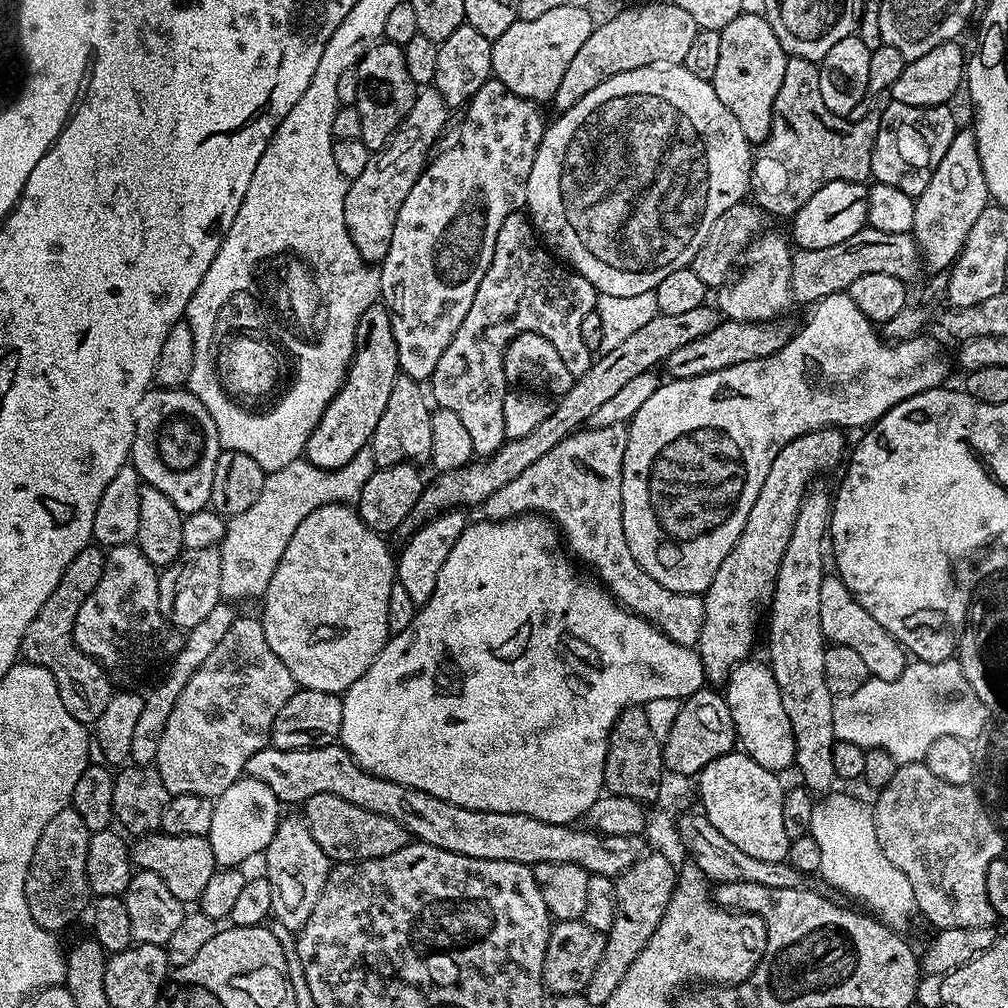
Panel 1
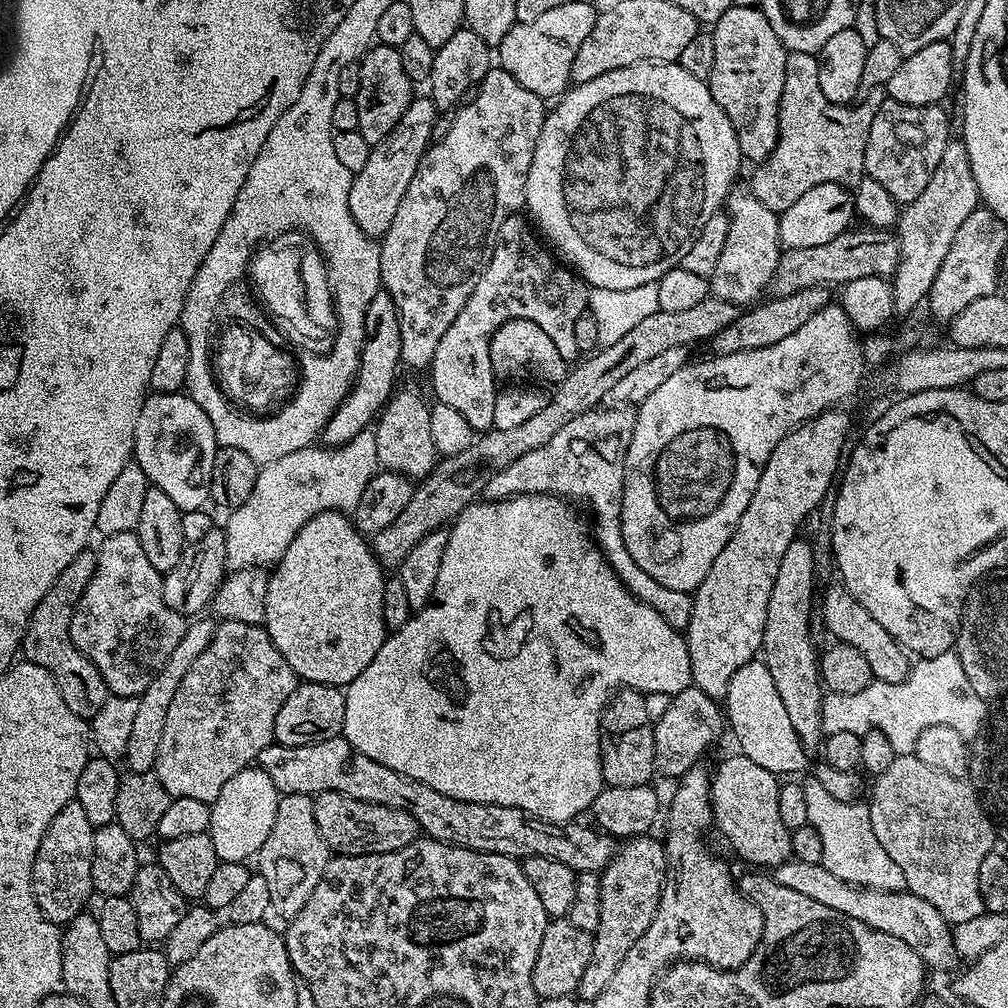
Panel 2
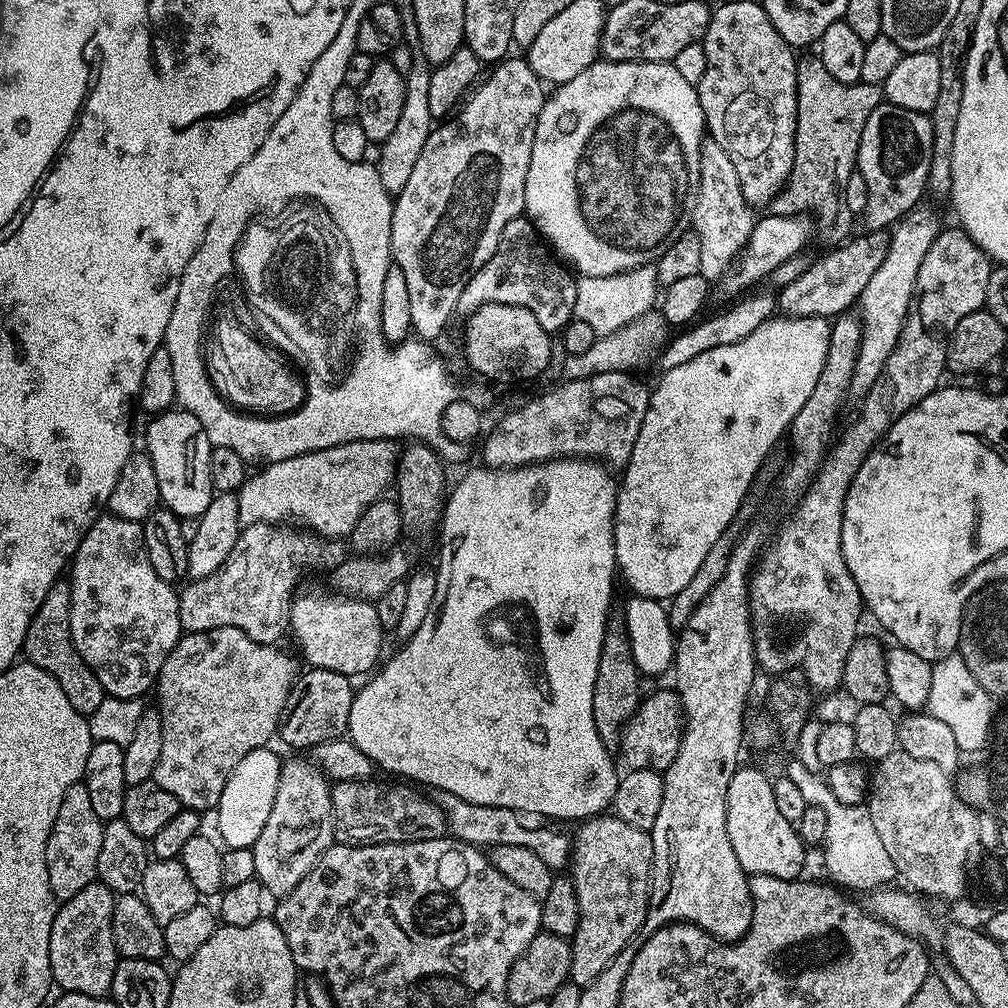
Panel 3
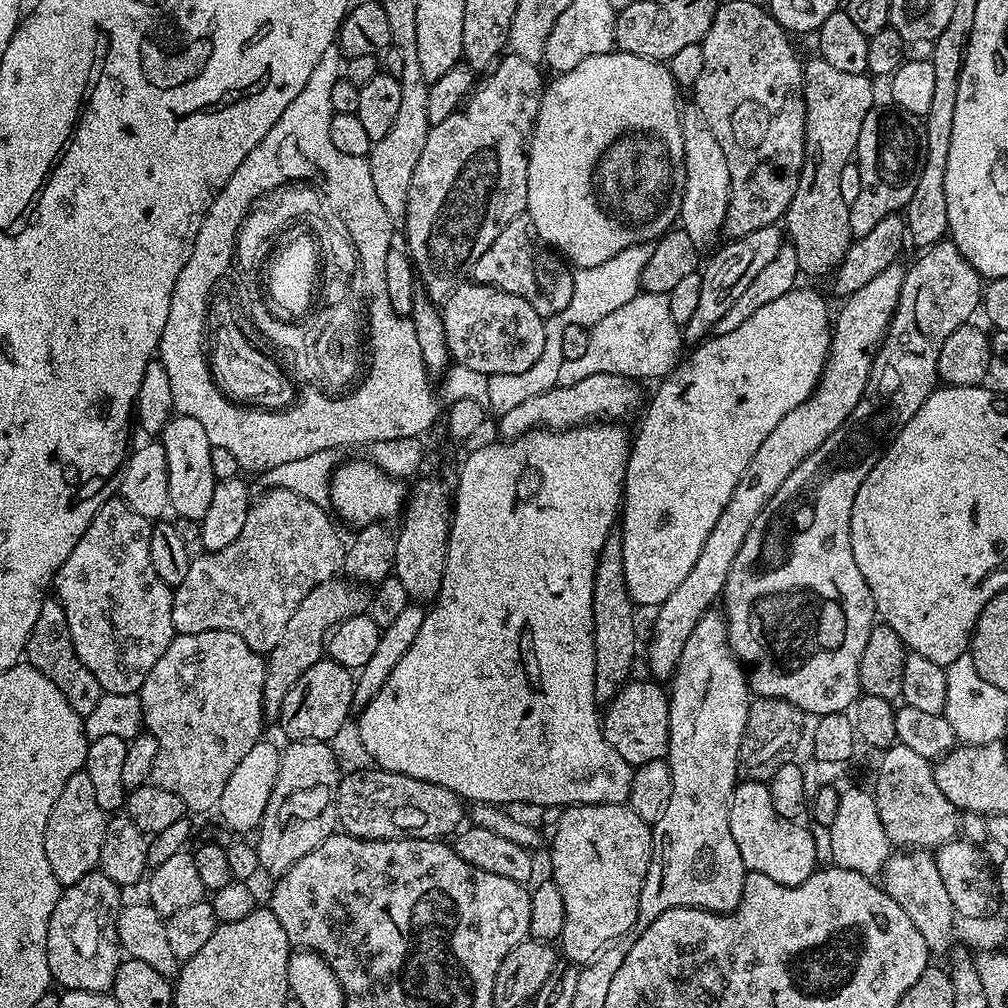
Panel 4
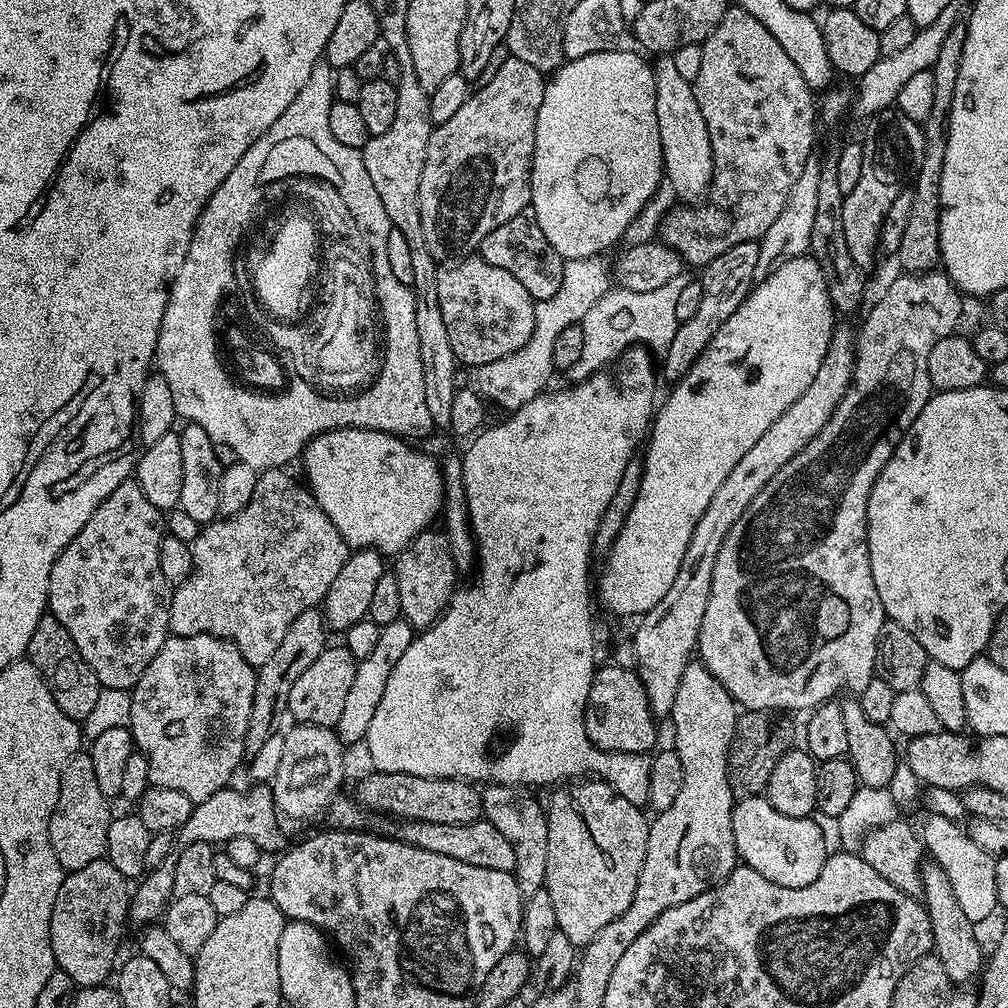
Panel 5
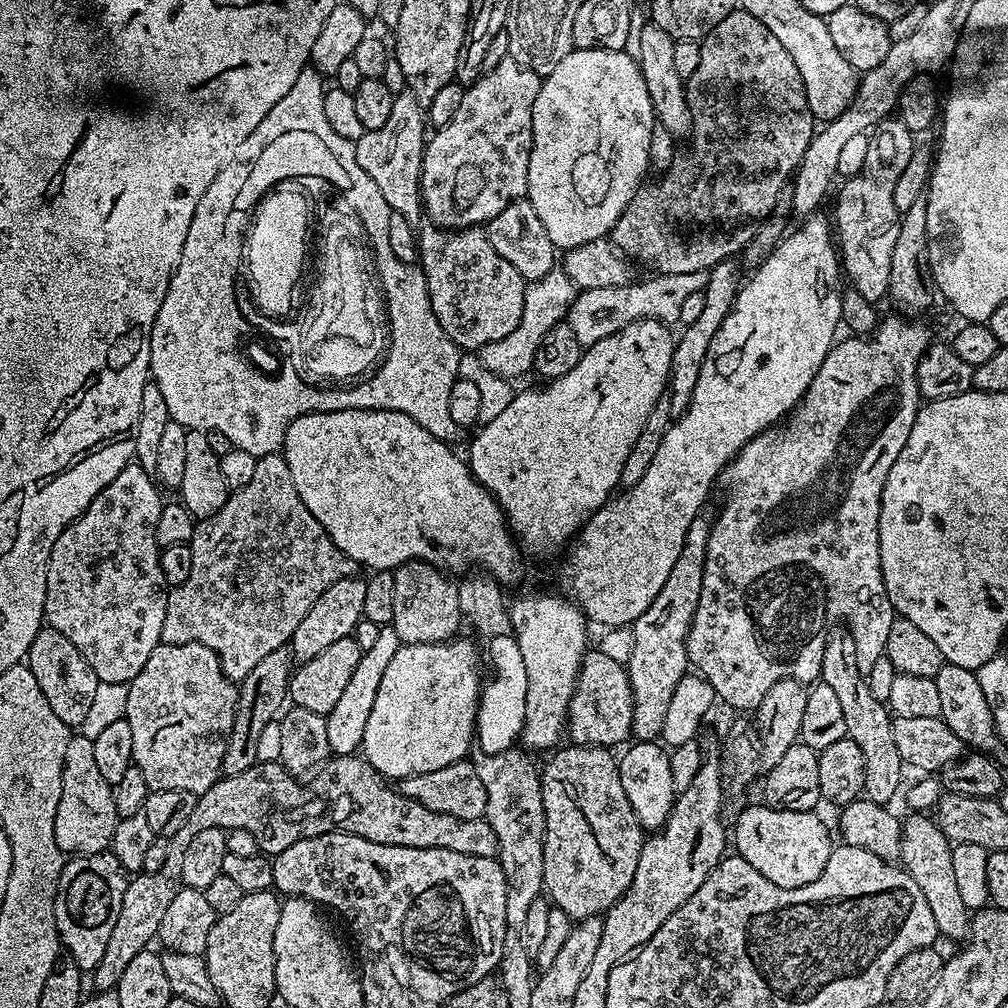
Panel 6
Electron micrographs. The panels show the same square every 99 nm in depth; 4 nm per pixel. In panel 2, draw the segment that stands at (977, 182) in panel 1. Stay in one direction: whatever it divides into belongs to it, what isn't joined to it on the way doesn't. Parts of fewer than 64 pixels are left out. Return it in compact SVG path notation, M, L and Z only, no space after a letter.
M949 139L942 154L942 162L938 162L930 182L926 182L926 190L922 190L922 194L918 194L918 198L914 198L914 202L907 204L899 213L900 258L890 276L890 285L897 296L896 303L900 304L901 311L922 304L944 261L946 250L950 248L950 242L954 240L954 234L958 234L958 226L962 226L962 222L966 222L966 218L970 218L970 214L976 211L977 207L976 183L972 177L963 139Z

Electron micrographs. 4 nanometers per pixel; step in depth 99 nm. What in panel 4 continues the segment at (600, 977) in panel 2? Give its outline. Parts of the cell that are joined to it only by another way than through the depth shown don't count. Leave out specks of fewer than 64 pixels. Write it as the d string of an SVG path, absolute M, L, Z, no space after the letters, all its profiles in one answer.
M574 804L559 813L556 833L552 836L552 872L550 878L562 890L566 905L566 922L562 922L559 951L569 965L591 964L608 944L629 935L636 927L638 898L646 882L646 870L652 857L652 825L642 822L638 814L623 804Z

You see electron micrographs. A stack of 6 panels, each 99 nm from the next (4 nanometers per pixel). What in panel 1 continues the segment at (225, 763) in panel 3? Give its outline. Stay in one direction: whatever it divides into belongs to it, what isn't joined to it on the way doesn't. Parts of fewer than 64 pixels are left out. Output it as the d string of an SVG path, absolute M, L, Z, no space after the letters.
M237 615L234 626L226 630L226 638L218 642L210 658L206 658L194 678L186 682L186 690L178 694L178 702L174 702L170 718L166 718L166 730L162 730L162 738L158 742L154 767L160 771L169 794L198 794L215 798L222 794L222 790L226 790L226 786L241 779L246 762L250 762L258 750L269 747L274 718L278 718L278 710L290 702L296 691L296 679L290 670L286 670L286 662L282 662L282 658L270 650L270 642L266 642L264 627L259 619L255 615Z

